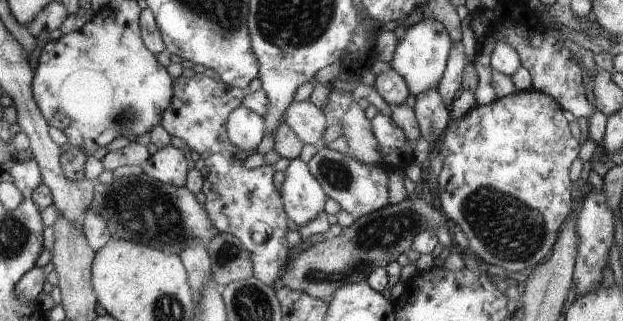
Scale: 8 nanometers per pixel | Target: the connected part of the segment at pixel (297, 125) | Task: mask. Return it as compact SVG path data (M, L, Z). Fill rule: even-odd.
M293 99L290 103L286 107L283 122L292 127L303 144L314 145L321 139L321 135L327 127L328 122L325 115L309 100L298 102Z

